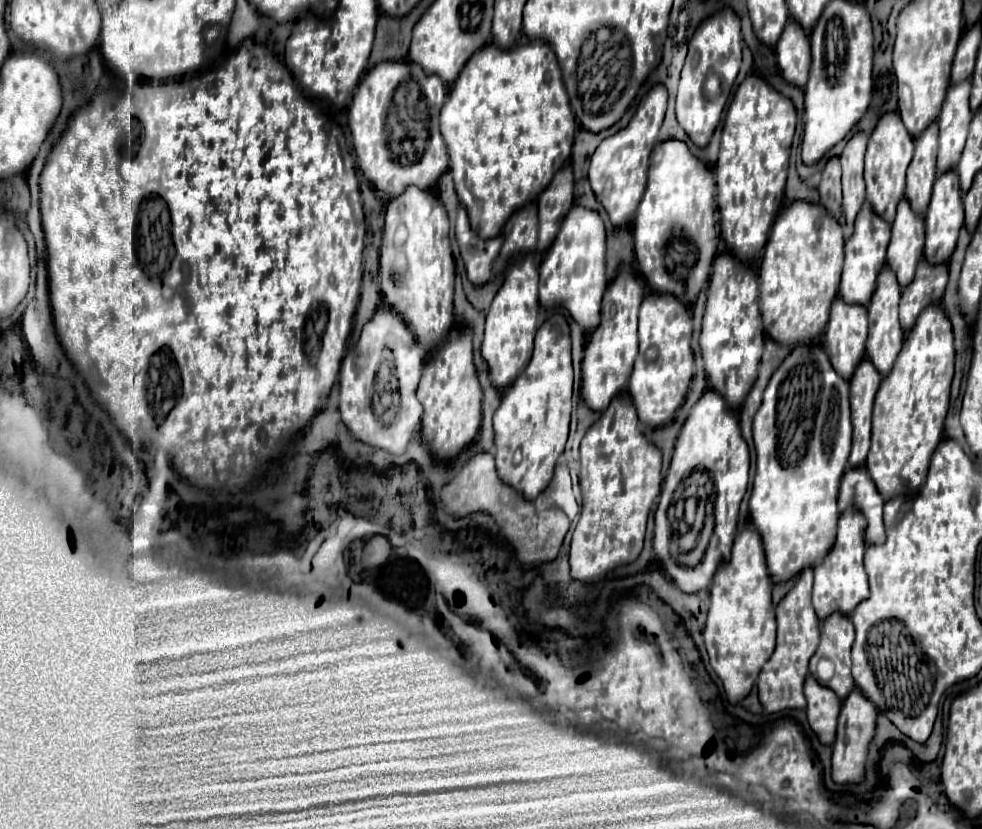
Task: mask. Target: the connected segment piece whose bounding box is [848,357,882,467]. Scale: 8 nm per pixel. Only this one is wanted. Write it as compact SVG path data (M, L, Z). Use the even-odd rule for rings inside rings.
M864 357L852 379L850 379L850 403L852 403L852 451L848 459L848 467L864 465L868 449L870 449L870 417L872 417L872 401L878 391L882 375L872 365L868 357Z

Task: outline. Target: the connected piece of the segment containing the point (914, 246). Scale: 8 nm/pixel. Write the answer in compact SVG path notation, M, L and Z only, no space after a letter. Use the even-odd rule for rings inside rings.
M900 199L886 263L894 269L898 283L906 285L914 279L914 267L924 251L924 219L912 211L908 199Z

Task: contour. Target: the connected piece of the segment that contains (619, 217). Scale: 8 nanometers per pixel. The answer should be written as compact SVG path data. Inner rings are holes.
M662 83L654 85L642 97L630 123L624 129L620 129L618 133L606 137L592 155L588 179L590 179L594 193L598 195L600 203L606 207L614 227L632 227L636 207L646 189L648 157L650 157L652 147L658 141L658 131L660 131L660 125L662 125L664 113L666 113L666 101L668 101L668 93L666 93L664 85Z

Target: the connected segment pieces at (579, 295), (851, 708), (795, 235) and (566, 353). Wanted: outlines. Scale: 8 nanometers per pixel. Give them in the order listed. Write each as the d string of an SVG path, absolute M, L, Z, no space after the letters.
M574 205L562 221L554 243L546 249L540 263L540 295L544 307L564 305L580 327L590 333L598 327L600 301L606 289L606 227L598 211Z
M852 689L850 695L842 701L842 709L838 717L838 733L836 733L834 755L832 755L832 779L836 783L858 783L864 779L864 763L866 763L868 743L874 737L874 725L876 725L874 703L866 699L860 689Z
M792 201L790 205L784 205L784 209L774 219L760 265L760 313L764 319L766 335L772 337L776 343L786 343L794 347L802 343L802 339L818 337L828 323L830 303L834 295L838 295L840 273L844 263L842 227L834 217L828 215L830 213L820 203Z
M554 313L550 319L546 319L546 321L542 323L542 327L540 327L538 333L536 333L534 355L532 355L528 367L526 367L524 373L518 375L518 377L512 381L512 385L504 391L504 395L502 395L502 403L500 403L500 407L496 409L496 413L494 413L494 431L496 431L494 445L496 445L496 469L498 469L498 475L500 475L500 479L502 479L504 483L508 483L508 485L512 485L514 489L518 489L526 499L534 499L534 497L536 497L536 495L538 495L538 493L540 493L540 491L550 483L552 473L554 473L554 465L556 465L558 457L560 457L562 451L564 451L564 445L566 445L566 439L568 439L570 411L572 411L572 379L574 379L574 375L572 375L572 355L570 355L570 327L568 327L568 321L564 319L562 313Z

